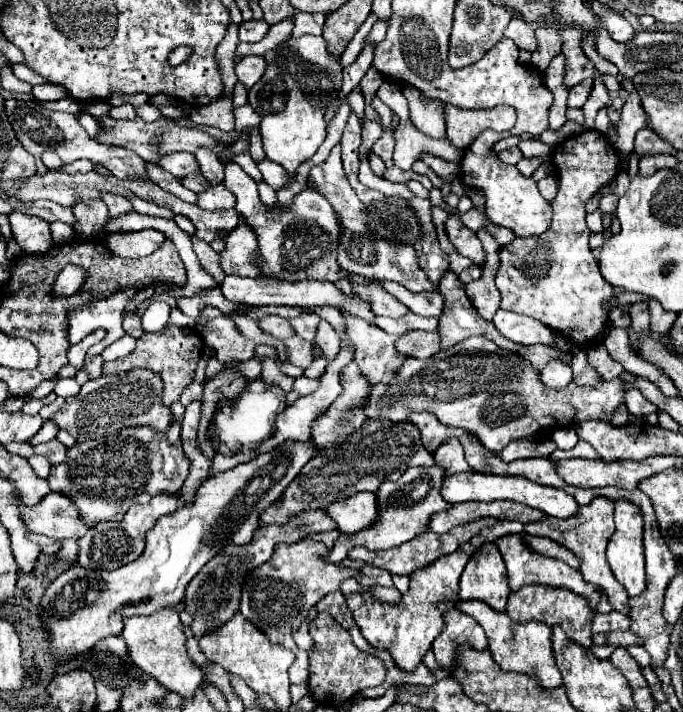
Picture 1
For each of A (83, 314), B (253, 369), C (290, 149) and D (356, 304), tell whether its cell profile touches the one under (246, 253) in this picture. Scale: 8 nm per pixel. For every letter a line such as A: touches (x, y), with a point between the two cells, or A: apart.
A: apart
B: apart
C: apart
D: touches (243, 276)

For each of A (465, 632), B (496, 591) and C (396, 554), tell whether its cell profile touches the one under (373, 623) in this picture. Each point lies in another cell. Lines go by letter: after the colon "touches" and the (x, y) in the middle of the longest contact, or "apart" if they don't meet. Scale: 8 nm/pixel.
A: touches (440, 633)
B: touches (465, 566)
C: touches (444, 555)

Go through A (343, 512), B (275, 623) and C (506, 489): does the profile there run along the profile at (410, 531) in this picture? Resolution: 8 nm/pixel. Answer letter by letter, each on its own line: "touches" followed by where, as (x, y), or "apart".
A: touches (368, 527)
B: touches (332, 561)
C: touches (441, 492)

